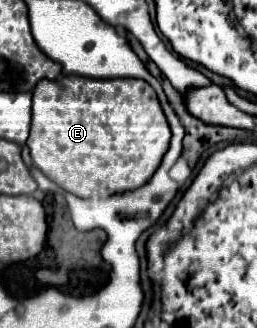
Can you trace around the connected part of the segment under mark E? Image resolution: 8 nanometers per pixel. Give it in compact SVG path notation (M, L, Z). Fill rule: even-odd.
M83 76L41 80L33 90L33 122L27 140L33 164L57 186L79 198L95 198L101 194L113 196L141 188L159 168L171 140L171 130L157 94L153 96L153 90L151 94L145 94L141 86L149 84L135 78L95 80Z

